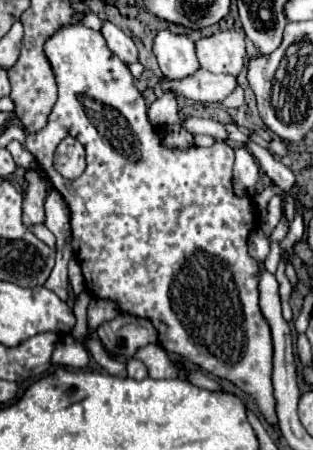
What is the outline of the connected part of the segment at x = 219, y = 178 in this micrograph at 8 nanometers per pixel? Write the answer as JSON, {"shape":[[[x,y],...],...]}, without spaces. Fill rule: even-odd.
{"shape":[[[82,23],[64,25],[54,35],[50,35],[44,43],[44,55],[50,61],[50,67],[52,67],[54,77],[56,77],[58,101],[56,101],[52,113],[48,115],[46,127],[40,129],[38,133],[30,133],[26,137],[24,147],[26,147],[26,151],[30,151],[38,159],[38,163],[42,163],[42,171],[46,171],[46,179],[50,179],[50,185],[62,193],[62,197],[66,199],[66,203],[70,207],[72,247],[74,247],[74,253],[76,253],[78,263],[82,267],[88,293],[96,299],[116,301],[120,311],[124,311],[124,313],[150,319],[152,325],[158,331],[158,343],[170,355],[172,353],[182,355],[184,359],[188,359],[188,361],[200,365],[202,369],[206,369],[208,373],[212,373],[220,379],[228,379],[230,383],[240,387],[244,393],[248,393],[254,399],[254,403],[258,405],[258,411],[276,429],[276,433],[280,433],[278,431],[278,415],[276,415],[276,399],[274,399],[272,381],[270,381],[270,373],[272,373],[272,337],[270,337],[270,327],[268,327],[268,323],[262,317],[260,307],[258,307],[258,271],[260,271],[260,265],[254,259],[250,259],[250,255],[246,251],[246,239],[248,239],[250,231],[256,227],[256,217],[254,217],[252,201],[248,197],[238,197],[232,191],[232,165],[234,165],[232,145],[226,143],[226,141],[216,141],[212,147],[196,147],[194,145],[186,151],[170,151],[168,147],[162,147],[162,137],[158,135],[158,131],[148,121],[148,115],[146,115],[148,107],[146,107],[144,97],[140,95],[140,91],[134,85],[132,73],[128,71],[128,67],[120,59],[114,59],[114,55],[110,55],[110,51],[106,51],[106,41],[102,39],[102,35],[94,29],[84,27]],[[68,135],[78,139],[86,149],[86,171],[78,179],[72,179],[72,181],[64,179],[52,167],[54,149]]]}

